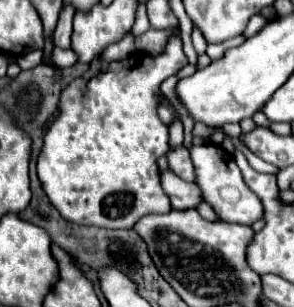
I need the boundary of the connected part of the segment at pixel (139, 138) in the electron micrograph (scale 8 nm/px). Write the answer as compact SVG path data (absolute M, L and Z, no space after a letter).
M170 29L172 35L170 35L170 41L166 43L166 49L160 53L160 55L146 55L146 53L134 53L130 55L128 59L122 59L122 61L114 61L114 63L104 63L100 59L94 59L90 69L74 79L64 91L62 91L62 97L60 97L60 117L50 125L46 137L44 137L44 147L38 155L38 163L36 163L36 173L38 173L38 179L42 183L42 189L44 193L50 197L50 203L58 209L58 213L62 213L62 217L66 217L66 221L74 221L78 225L96 225L96 227L104 227L104 229L132 229L134 223L146 215L152 215L152 213L168 213L172 209L170 201L168 201L168 195L162 191L160 187L160 179L158 179L158 167L156 167L156 159L160 155L164 155L168 151L168 125L160 121L160 117L156 115L156 107L158 107L158 91L160 91L160 83L170 77L170 75L176 75L180 67L184 67L188 63L188 57L184 55L184 49L182 49L182 41L180 41L180 31L178 29Z

